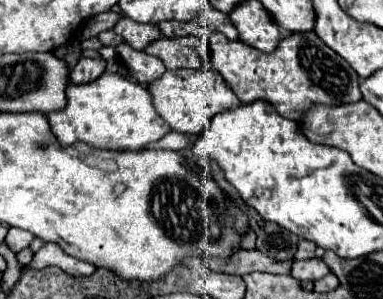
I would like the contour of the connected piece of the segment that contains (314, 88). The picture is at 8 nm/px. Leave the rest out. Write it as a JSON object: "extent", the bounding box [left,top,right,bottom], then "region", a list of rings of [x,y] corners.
{"extent":[210,31,360,121],"region":[[[314,31],[310,33],[288,33],[274,49],[274,53],[262,53],[246,43],[230,41],[222,33],[214,33],[210,39],[212,67],[218,71],[234,95],[242,103],[264,99],[276,107],[276,111],[292,121],[300,121],[304,111],[312,103],[340,105],[360,101],[358,73],[332,51]]]}

